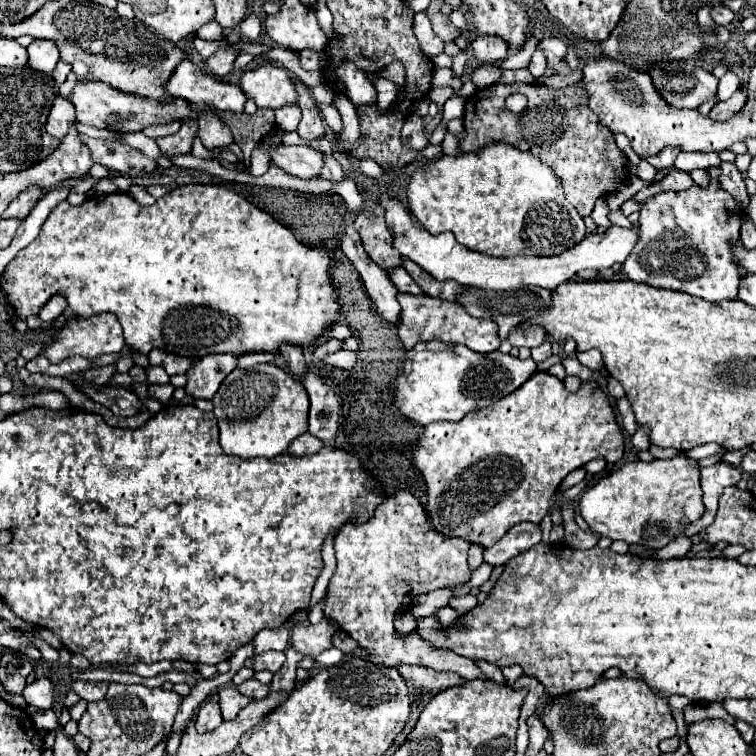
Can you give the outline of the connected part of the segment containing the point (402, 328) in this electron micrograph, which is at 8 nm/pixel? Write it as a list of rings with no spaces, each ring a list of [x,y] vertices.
[[[397,294],[401,304],[401,324],[399,324],[399,338],[407,350],[411,350],[417,342],[439,340],[447,344],[463,344],[479,354],[487,354],[499,348],[497,326],[491,320],[479,320],[469,316],[463,306],[431,296],[411,296],[411,294]]]

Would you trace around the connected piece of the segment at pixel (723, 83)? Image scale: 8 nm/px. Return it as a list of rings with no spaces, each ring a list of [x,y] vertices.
[[[727,72],[721,80],[719,80],[719,98],[729,98],[733,92],[737,92],[741,86],[739,78],[733,72]]]

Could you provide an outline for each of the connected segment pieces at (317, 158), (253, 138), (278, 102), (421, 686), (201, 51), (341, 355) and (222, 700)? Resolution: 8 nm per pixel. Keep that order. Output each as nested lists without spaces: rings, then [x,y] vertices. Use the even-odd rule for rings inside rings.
[[[271,146],[269,158],[291,176],[315,178],[323,168],[323,154],[311,146]]]
[[[257,110],[257,114],[249,116],[245,112],[223,112],[219,114],[221,120],[231,128],[235,144],[241,148],[243,156],[249,162],[249,154],[253,152],[255,144],[261,142],[263,136],[275,130],[275,116],[273,110]]]
[[[259,64],[241,76],[241,90],[255,100],[259,108],[281,108],[297,102],[297,92],[285,68],[273,64]]]
[[[399,664],[395,666],[403,680],[417,692],[431,692],[437,694],[441,690],[453,688],[453,686],[463,686],[465,678],[453,672],[437,672],[425,666],[411,666],[411,664]]]
[[[193,38],[193,48],[203,60],[207,60],[211,54],[215,54],[223,46],[227,46],[227,42],[207,42],[207,40],[201,40],[201,38]]]
[[[339,350],[335,354],[329,354],[323,358],[325,364],[343,368],[343,370],[351,370],[355,366],[355,352],[347,352],[347,350]]]
[[[221,688],[219,690],[219,708],[223,714],[223,720],[233,720],[237,716],[237,712],[247,706],[251,702],[251,698],[245,698],[243,694],[239,694],[237,688]]]

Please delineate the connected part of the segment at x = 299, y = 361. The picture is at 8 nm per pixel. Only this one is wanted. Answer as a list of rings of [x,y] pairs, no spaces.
[[[283,344],[279,346],[279,354],[289,362],[291,372],[295,374],[297,380],[301,380],[305,376],[305,360],[303,360],[303,348],[301,346],[291,346],[291,344]]]

